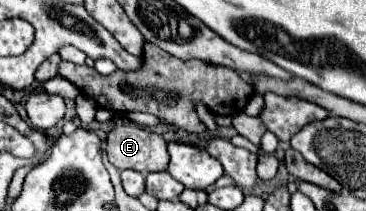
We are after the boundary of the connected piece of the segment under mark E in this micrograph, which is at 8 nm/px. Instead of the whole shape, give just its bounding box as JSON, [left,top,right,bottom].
[107,125,169,175]

